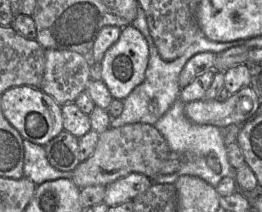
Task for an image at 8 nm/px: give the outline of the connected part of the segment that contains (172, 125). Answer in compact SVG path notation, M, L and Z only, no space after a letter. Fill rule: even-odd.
M178 98L154 126L166 139L173 152L186 154L189 156L189 160L177 173L159 176L153 179L153 182L174 184L179 176L188 174L197 176L213 187L216 187L224 177L232 177L235 179L236 169L230 165L228 160L223 129L214 125L199 125L191 122L185 115L185 105L186 103L183 102L181 98ZM208 154L210 157L215 157L218 160L220 165L219 172L215 172L207 163Z

